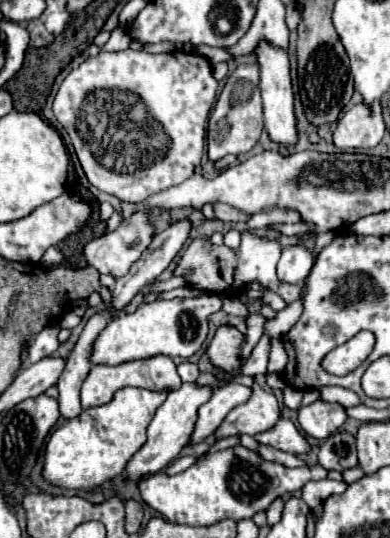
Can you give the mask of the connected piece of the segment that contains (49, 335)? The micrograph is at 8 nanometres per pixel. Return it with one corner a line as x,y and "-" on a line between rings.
48,325
38,337
34,337
34,341
30,345
30,351
28,351
28,361
30,363
36,363
36,361
56,353
56,349
60,345
58,331
60,331
58,325

